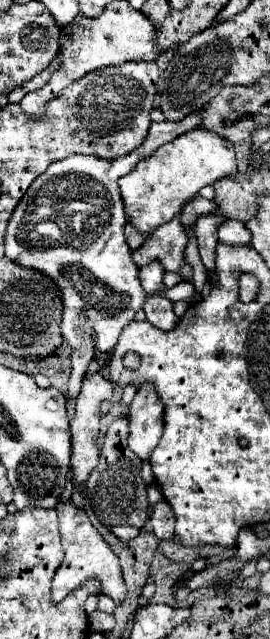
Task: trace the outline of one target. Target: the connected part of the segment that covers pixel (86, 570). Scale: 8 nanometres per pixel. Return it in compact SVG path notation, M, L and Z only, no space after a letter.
M60 502L56 510L58 510L58 520L60 520L64 560L58 568L58 572L54 576L54 584L52 584L54 602L64 600L64 596L68 596L72 590L86 584L88 580L98 580L100 582L100 594L106 594L116 604L120 604L126 598L126 584L124 584L124 578L122 578L118 556L110 550L106 540L92 526L92 522L90 522L90 518L86 516L84 510L76 508L72 502L66 502L66 504Z

